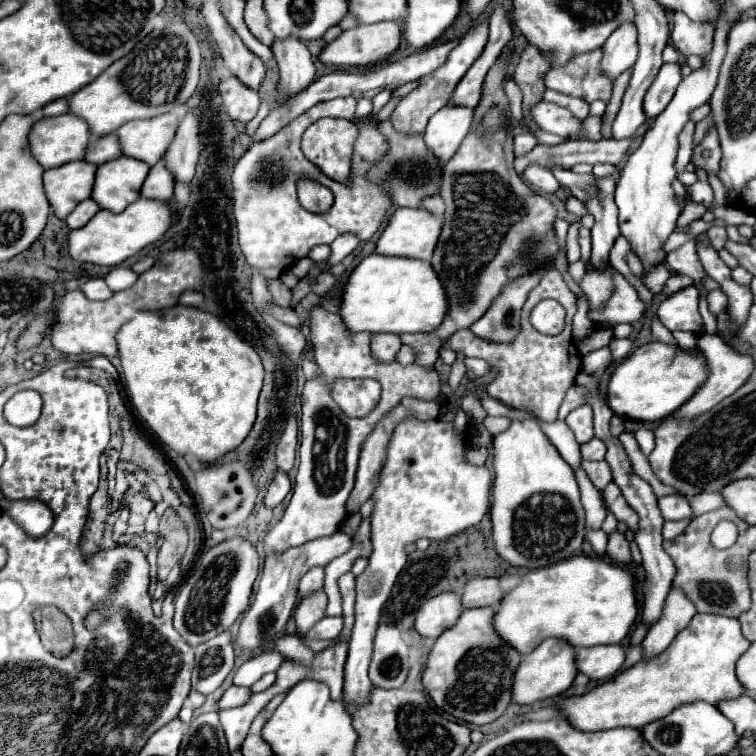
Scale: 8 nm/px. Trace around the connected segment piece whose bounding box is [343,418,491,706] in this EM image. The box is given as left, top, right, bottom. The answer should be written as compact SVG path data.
M409 418L397 426L393 432L389 452L387 452L387 462L381 470L381 486L375 490L373 500L375 500L375 510L371 516L371 528L373 528L373 554L369 558L367 570L357 578L357 604L355 604L355 626L353 634L349 640L349 658L345 664L345 688L343 694L345 698L361 706L369 700L369 690L371 682L367 676L367 668L371 662L371 652L373 652L373 638L379 626L381 610L385 602L389 600L391 588L403 570L407 562L407 552L405 546L413 544L419 538L429 538L429 540L445 540L455 534L465 532L471 526L477 526L481 518L489 510L489 490L491 490L491 474L487 472L485 466L471 466L465 462L465 440L459 440L459 436L453 430L451 422L441 422L441 420L415 420Z

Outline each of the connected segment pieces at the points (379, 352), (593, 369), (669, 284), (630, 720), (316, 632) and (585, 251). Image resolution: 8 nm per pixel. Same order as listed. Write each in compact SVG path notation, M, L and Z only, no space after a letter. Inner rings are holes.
M373 334L371 336L371 350L375 358L379 358L381 362L393 362L399 348L401 348L401 340L397 334Z
M608 346L593 351L582 358L582 370L588 374L595 374L605 370L613 362Z
M671 274L671 278L665 282L665 290L663 290L663 294L675 294L675 292L679 292L679 290L683 290L683 288L687 288L687 286L691 286L693 284L693 280L689 278L689 276L683 276L683 274Z
M695 614L685 630L681 630L669 648L655 658L639 660L615 678L597 684L581 696L565 696L555 706L571 722L575 730L597 732L617 726L643 728L645 724L665 718L681 704L697 700L717 704L721 700L745 694L735 678L735 662L747 650L749 642L741 634L737 618L717 614Z
M337 616L337 618L323 618L321 622L317 622L307 638L321 638L321 640L331 640L331 638L337 638L343 630L343 616Z
M583 226L579 230L579 246L581 246L581 260L585 262L585 270L591 272L591 262L589 262L589 256L591 256L591 234Z

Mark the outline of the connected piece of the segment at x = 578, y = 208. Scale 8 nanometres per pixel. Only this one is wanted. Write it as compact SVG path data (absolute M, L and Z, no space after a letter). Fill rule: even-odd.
M569 198L569 200L565 200L565 210L567 212L571 212L571 214L575 214L577 218L583 218L583 216L587 216L589 214L589 210L577 200L577 198Z

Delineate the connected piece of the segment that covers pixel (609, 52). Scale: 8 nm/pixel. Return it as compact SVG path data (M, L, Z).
M625 22L625 26L619 26L603 44L603 72L609 78L617 78L635 64L637 52L637 28L633 22Z

